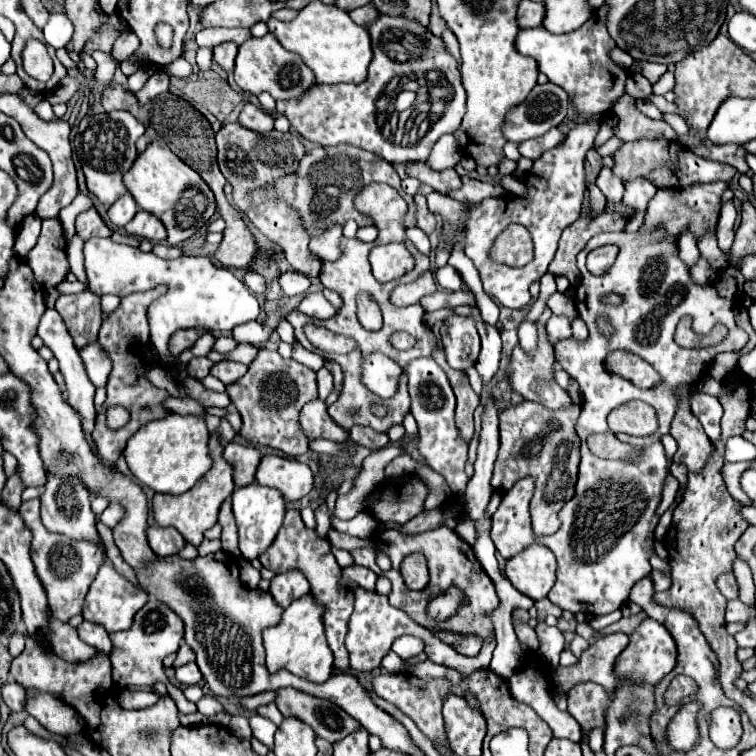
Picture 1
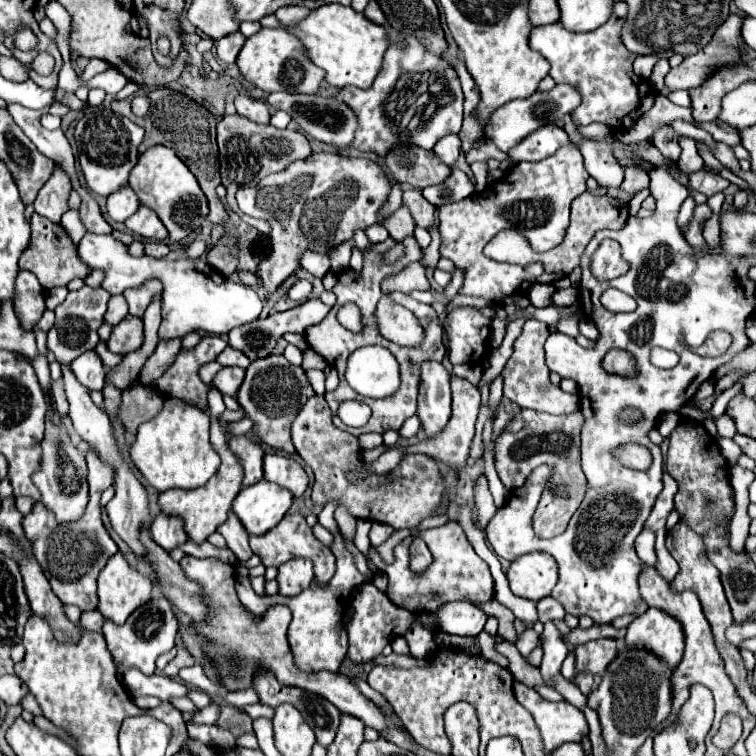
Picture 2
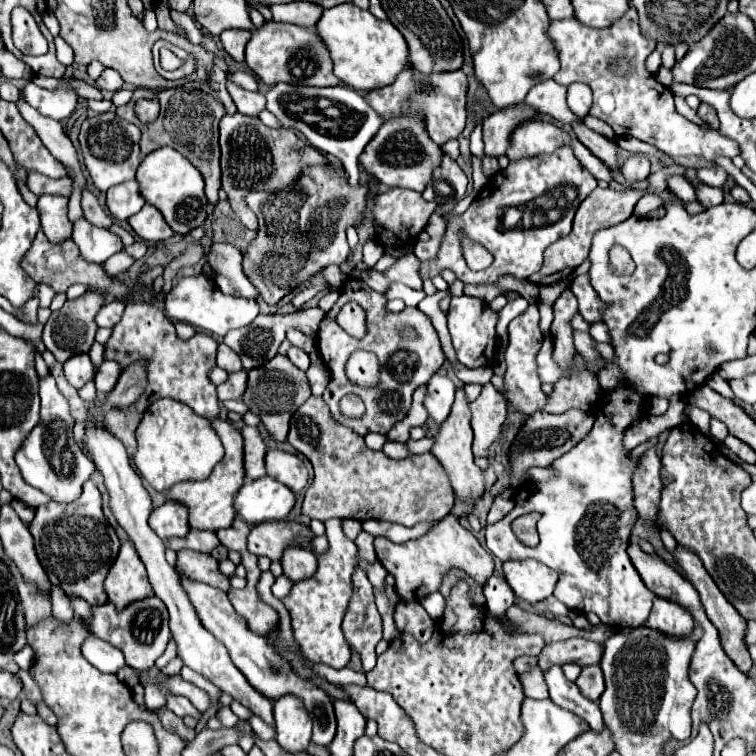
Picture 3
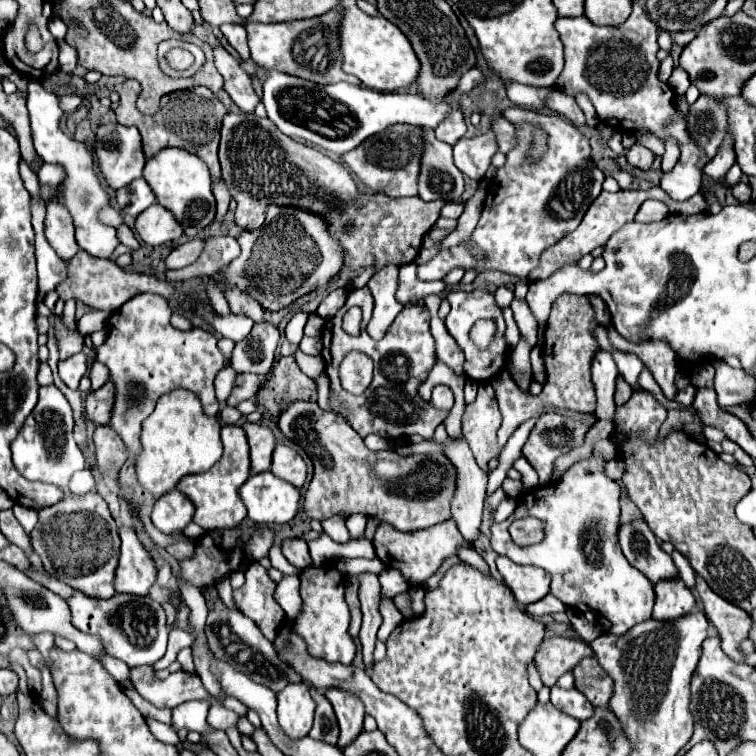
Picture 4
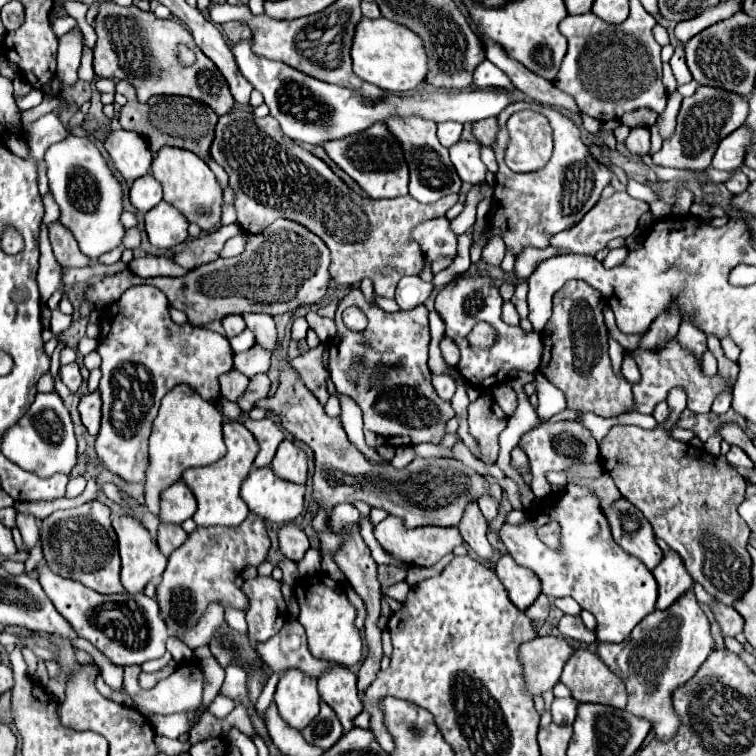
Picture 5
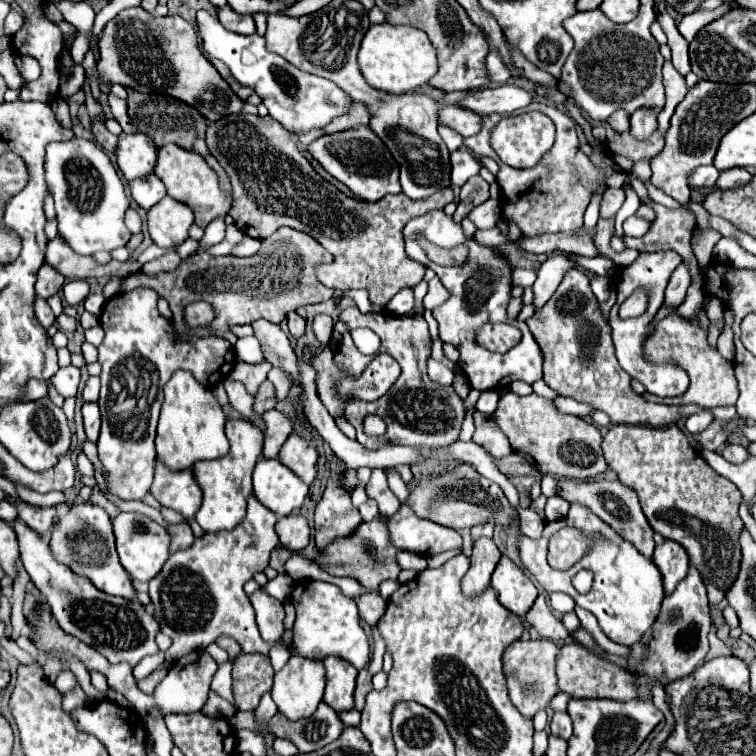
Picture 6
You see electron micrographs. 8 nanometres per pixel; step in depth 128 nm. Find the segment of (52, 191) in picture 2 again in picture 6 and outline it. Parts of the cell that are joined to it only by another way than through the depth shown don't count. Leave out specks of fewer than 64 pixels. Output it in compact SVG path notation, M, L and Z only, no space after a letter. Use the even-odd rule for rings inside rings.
M60 236L48 242L46 250L46 264L50 264L56 272L60 272L66 280L86 280L86 278L100 278L100 276L116 276L116 274L132 274L138 272L140 266L136 260L116 262L112 260L106 266L98 266L90 256L80 256L72 252Z

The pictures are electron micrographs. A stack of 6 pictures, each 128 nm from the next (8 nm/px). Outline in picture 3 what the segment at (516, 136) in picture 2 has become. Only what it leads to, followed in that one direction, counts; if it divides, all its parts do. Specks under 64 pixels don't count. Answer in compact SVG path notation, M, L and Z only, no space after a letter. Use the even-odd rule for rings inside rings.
M572 84L568 88L568 108L578 118L586 118L590 106L592 106L592 90L586 84ZM518 104L512 108L504 108L494 112L490 118L484 120L484 146L486 146L486 156L498 158L506 152L508 148L508 138L512 130L526 122L532 120L534 114L538 114L534 108L526 104Z

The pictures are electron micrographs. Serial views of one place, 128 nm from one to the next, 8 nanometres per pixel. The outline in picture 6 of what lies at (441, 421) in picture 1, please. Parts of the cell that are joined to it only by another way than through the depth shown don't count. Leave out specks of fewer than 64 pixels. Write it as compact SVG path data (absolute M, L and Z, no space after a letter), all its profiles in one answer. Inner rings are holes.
M428 358L428 376L442 386L450 386L454 380L454 372L434 358Z

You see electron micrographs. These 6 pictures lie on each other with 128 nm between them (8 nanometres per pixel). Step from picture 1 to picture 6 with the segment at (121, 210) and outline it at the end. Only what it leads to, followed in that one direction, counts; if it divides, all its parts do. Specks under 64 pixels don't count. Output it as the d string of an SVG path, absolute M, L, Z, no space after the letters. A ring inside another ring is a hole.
M148 174L144 178L136 178L130 182L130 192L136 204L144 210L150 210L166 196L166 188L156 174Z

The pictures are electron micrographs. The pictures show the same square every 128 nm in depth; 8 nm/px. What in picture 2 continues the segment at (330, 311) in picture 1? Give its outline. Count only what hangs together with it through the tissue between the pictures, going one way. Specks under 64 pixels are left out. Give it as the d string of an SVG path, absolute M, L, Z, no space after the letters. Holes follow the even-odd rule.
M308 300L292 310L286 310L286 312L278 312L278 314L270 314L266 318L256 318L254 322L250 324L244 324L240 328L234 328L232 332L228 332L228 344L236 350L240 350L244 356L248 356L250 360L256 360L256 358L266 358L268 354L272 354L276 342L288 334L288 332L296 332L296 334L304 334L304 328L310 328L312 324L318 324L326 314L328 314L328 306L322 304L320 300Z

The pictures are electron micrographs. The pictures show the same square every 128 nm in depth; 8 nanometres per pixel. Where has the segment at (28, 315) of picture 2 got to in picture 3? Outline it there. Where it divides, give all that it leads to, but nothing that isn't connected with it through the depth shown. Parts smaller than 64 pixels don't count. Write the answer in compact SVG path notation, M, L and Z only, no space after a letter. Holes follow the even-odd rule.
M38 284L34 294L40 298L40 306L48 308L48 306L52 304L52 298L54 298L54 294L56 294L56 292L52 292L52 288L48 288L46 284Z

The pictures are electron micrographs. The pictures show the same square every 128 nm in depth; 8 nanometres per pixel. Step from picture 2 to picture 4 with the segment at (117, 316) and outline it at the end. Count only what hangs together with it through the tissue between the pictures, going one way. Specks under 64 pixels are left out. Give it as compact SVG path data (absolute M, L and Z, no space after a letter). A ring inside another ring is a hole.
M92 310L92 312L84 314L84 316L78 320L78 330L80 330L84 336L88 336L88 334L92 334L92 332L96 332L96 330L102 330L102 328L106 326L106 318L108 318L108 316L110 316L108 312Z

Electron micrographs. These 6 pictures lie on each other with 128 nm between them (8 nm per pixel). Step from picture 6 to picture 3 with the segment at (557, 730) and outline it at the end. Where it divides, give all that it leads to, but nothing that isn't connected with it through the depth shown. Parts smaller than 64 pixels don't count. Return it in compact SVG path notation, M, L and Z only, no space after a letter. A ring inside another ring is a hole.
M552 666L544 676L546 676L546 684L550 688L550 698L558 706L562 706L562 708L574 712L576 716L580 716L582 720L586 720L592 730L596 730L596 732L602 730L604 722L602 722L602 712L600 712L598 704L588 700L574 682L566 680L560 666Z

